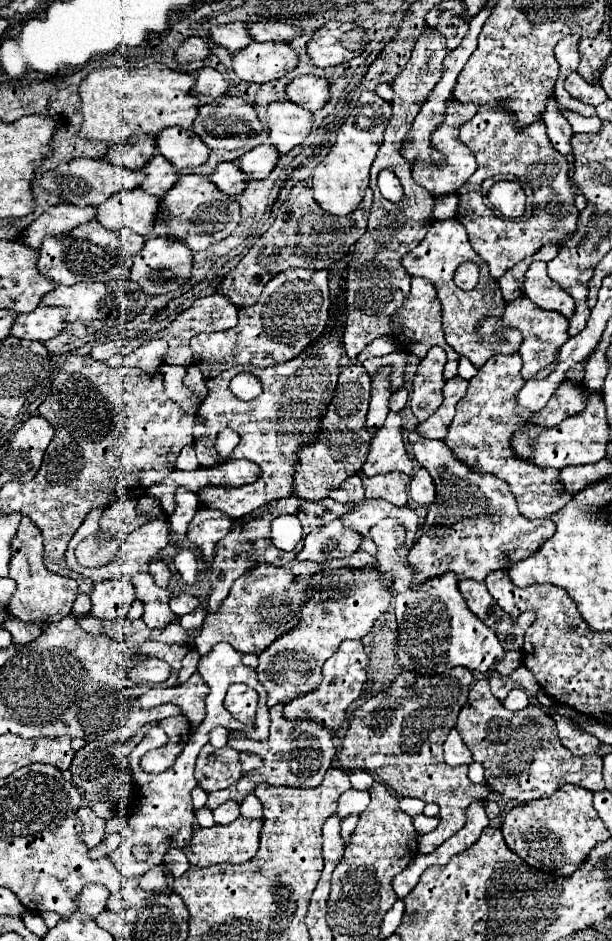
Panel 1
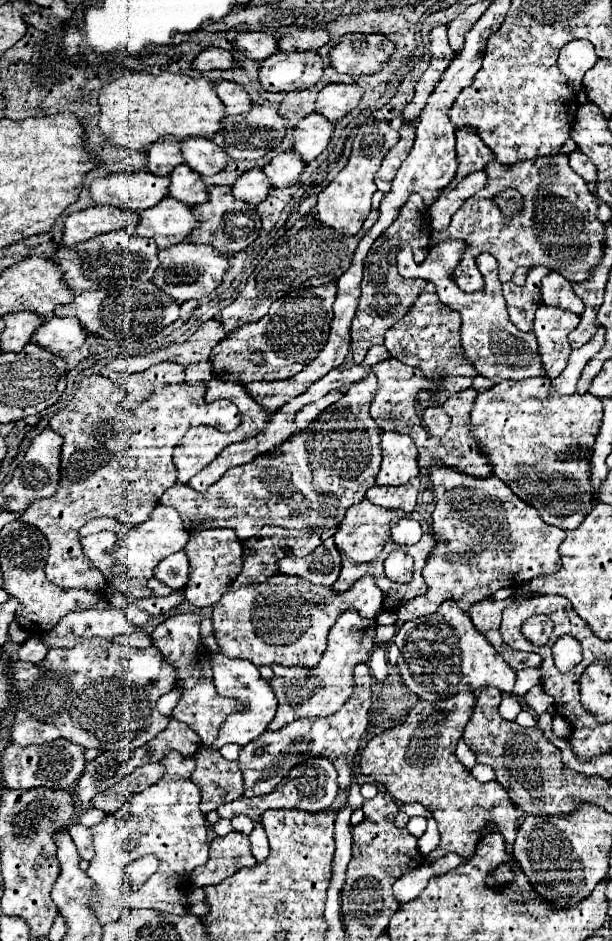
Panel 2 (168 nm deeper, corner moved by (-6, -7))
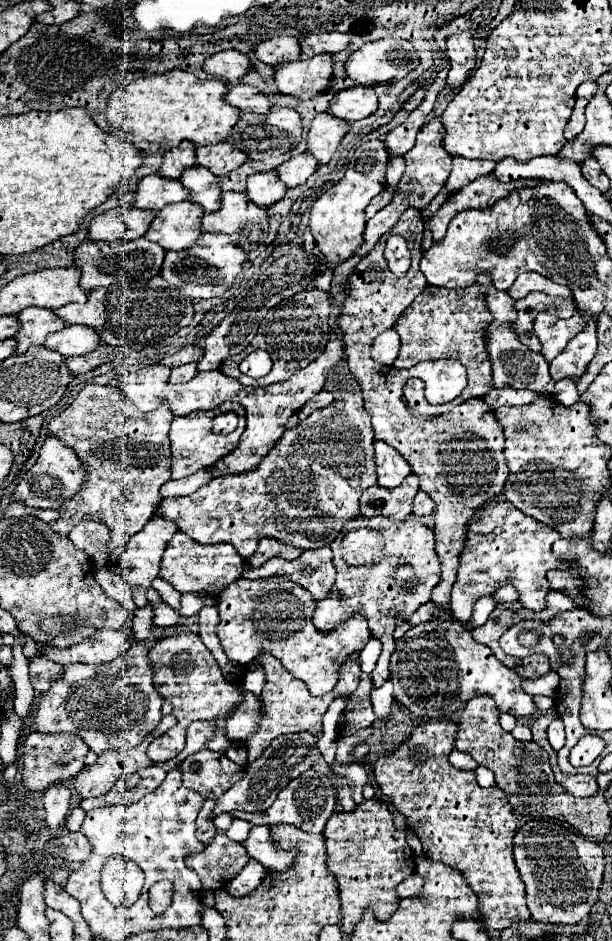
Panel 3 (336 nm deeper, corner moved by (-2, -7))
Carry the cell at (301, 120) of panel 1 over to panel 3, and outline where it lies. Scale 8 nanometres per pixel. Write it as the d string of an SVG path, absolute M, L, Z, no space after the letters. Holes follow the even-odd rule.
M330 113L316 115L306 139L308 153L312 153L320 163L328 163L348 131L350 131L350 123L336 119Z

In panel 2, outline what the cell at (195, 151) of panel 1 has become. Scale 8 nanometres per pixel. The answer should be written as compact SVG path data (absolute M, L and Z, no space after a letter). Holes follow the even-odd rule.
M184 139L180 149L184 163L200 175L214 175L228 165L226 153L210 139Z

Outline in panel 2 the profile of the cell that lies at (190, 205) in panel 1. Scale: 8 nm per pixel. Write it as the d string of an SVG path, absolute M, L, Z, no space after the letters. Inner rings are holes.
M208 187L208 203L192 205L192 213L198 219L198 227L196 231L192 231L192 235L188 235L188 241L212 245L222 255L232 255L246 249L256 239L256 233L260 229L260 215L256 213L256 209L234 199L230 187Z

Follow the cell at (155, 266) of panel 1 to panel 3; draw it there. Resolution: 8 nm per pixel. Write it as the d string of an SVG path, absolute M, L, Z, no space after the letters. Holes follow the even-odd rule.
M204 233L194 247L184 251L168 251L160 275L168 281L168 285L176 287L178 291L182 291L194 301L222 297L232 287L244 259L246 259L246 251L240 249L236 243L232 243L228 235Z

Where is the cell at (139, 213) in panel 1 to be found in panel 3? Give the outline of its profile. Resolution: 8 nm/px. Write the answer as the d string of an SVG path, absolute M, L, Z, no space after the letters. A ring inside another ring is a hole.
M192 201L172 203L156 213L146 237L162 245L166 251L188 249L202 233L200 219L204 213L206 211Z

